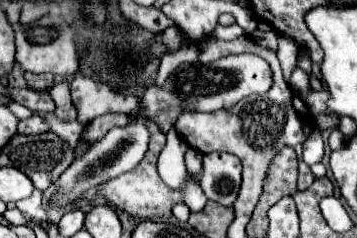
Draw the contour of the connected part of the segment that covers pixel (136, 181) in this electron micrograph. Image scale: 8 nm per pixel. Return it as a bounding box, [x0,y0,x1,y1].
[102,123,182,219]

